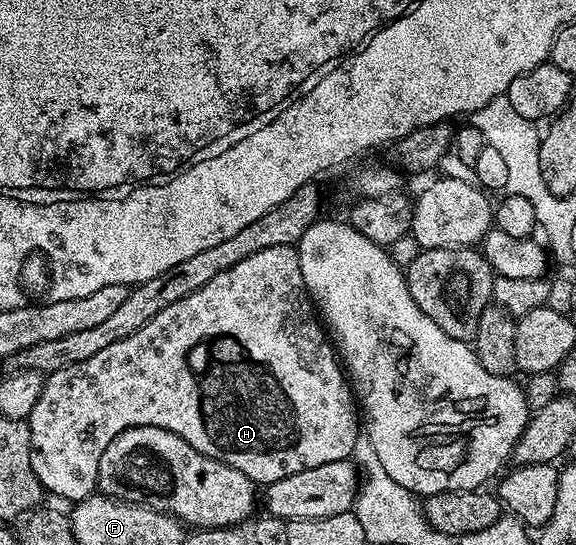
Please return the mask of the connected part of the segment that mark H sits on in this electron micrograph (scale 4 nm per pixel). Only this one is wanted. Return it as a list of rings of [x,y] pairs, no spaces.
[[[272,245],[272,249],[260,249],[260,253],[252,253],[252,257],[246,257],[244,261],[232,265],[232,269],[216,273],[216,277],[212,277],[212,281],[208,281],[204,289],[196,289],[196,293],[156,313],[156,317],[152,317],[148,325],[136,329],[132,337],[124,337],[116,341],[116,345],[108,345],[108,349],[88,357],[88,361],[80,361],[80,365],[61,367],[60,370],[45,376],[42,392],[36,405],[32,405],[28,422],[32,473],[36,473],[36,477],[49,494],[51,491],[62,499],[70,499],[69,501],[84,499],[88,489],[97,488],[100,457],[104,457],[104,449],[112,445],[117,435],[133,427],[168,429],[184,437],[184,441],[188,441],[188,445],[192,445],[192,449],[196,449],[200,454],[232,465],[232,469],[240,469],[258,485],[275,483],[280,481],[280,477],[292,477],[292,473],[300,473],[304,469],[316,469],[316,465],[328,465],[328,461],[350,459],[360,434],[360,411],[356,406],[356,396],[306,291],[297,250],[284,245]]]

